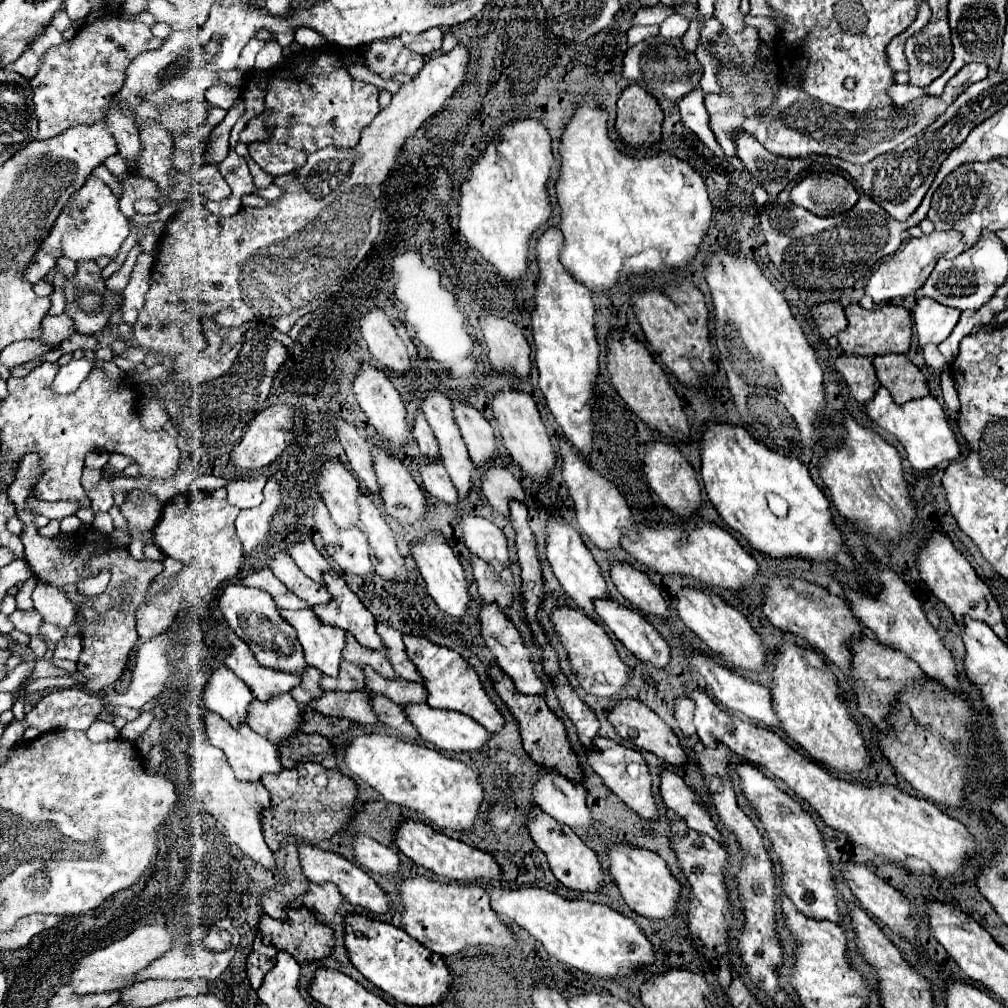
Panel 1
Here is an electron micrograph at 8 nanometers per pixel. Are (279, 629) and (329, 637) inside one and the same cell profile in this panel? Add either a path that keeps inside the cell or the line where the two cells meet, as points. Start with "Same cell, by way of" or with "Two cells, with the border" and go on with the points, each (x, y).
Two cells, with the border (280, 609), (279, 614), (281, 614), (281, 618), (291, 624), (294, 631), (296, 631), (297, 638), (303, 647), (306, 665)

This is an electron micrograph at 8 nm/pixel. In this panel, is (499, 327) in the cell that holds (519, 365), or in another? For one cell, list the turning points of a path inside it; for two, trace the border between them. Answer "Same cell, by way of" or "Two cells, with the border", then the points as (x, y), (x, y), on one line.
Same cell, by way of (511, 348)

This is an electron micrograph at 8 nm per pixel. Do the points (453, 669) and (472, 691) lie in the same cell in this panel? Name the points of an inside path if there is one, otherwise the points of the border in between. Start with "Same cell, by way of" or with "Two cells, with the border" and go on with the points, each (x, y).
Same cell, by way of (459, 698), (470, 693)

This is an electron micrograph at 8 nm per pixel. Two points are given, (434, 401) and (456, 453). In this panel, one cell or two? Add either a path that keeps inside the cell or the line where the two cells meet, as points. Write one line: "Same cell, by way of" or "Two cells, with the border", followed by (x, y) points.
Same cell, by way of (445, 416)

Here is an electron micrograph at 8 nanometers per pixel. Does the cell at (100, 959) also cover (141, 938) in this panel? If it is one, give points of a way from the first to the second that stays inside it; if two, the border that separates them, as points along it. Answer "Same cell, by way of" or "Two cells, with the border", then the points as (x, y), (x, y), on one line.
Same cell, by way of (121, 949)

